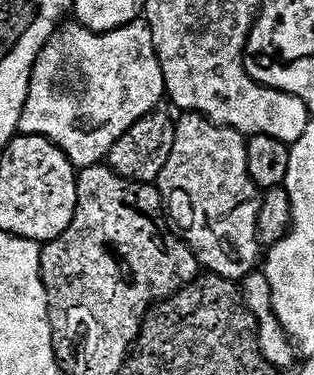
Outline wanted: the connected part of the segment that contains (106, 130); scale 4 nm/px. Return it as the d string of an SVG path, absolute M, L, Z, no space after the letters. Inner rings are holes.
M138 19L110 33L92 33L76 23L62 24L39 51L39 59L31 71L27 103L23 107L20 132L31 137L45 137L65 152L73 168L80 171L100 165L119 143L119 139L139 119L154 112L166 96L163 67L153 49L153 32L148 21Z

